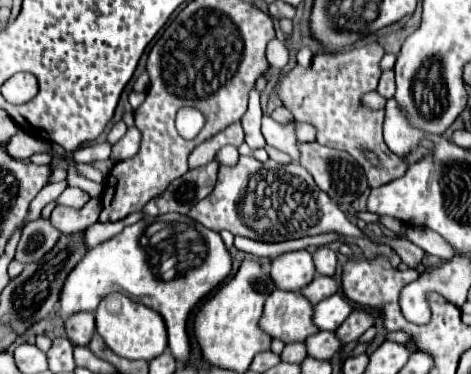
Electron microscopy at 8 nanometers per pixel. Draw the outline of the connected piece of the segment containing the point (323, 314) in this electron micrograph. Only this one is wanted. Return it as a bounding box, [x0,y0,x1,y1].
[313,294,351,330]

